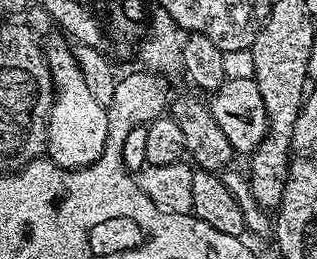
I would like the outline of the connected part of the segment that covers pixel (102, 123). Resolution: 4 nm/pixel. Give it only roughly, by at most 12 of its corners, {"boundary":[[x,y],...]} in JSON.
{"boundary":[[47,44],[54,102],[45,152],[84,169],[104,151],[110,114],[66,45]]}

